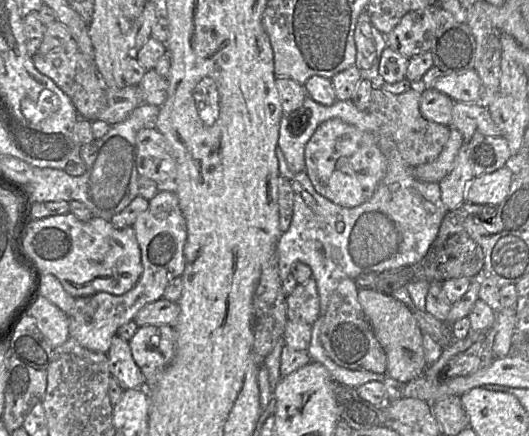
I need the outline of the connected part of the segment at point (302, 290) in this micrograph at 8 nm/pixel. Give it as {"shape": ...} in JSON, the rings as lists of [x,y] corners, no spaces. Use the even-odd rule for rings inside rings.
{"shape":[[[312,278],[305,283],[298,283],[286,297],[286,307],[289,320],[312,326],[321,315],[315,280]]]}

